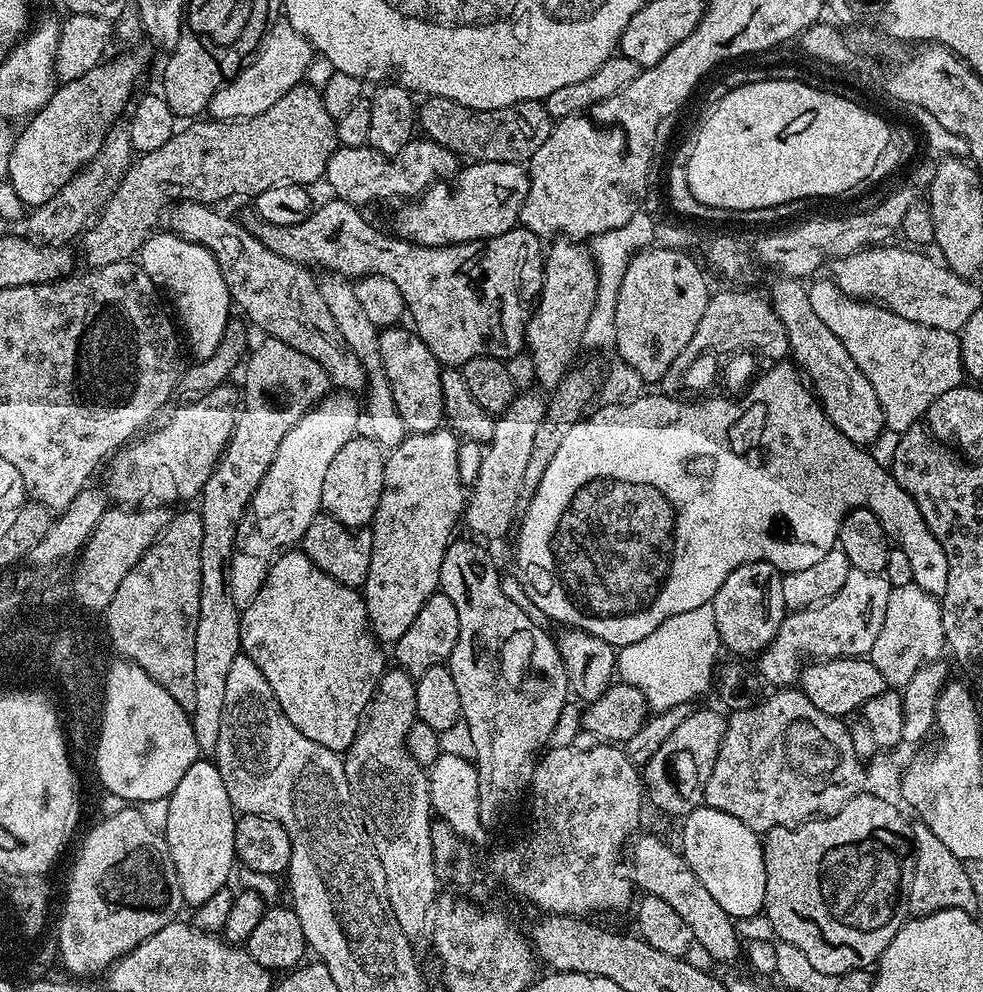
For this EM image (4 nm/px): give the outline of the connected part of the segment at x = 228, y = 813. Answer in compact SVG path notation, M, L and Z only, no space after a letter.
M197 758L167 799L169 814L162 835L178 870L184 903L195 906L218 894L229 883L232 864L237 863L234 830L238 813L230 802L230 794L226 794L222 774L208 758Z

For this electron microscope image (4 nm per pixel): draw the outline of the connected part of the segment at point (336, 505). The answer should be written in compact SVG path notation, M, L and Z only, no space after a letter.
M360 434L346 442L346 446L334 454L330 470L326 470L326 479L322 482L321 509L353 530L360 530L363 524L364 527L371 525L384 490L385 459L385 449L367 435Z

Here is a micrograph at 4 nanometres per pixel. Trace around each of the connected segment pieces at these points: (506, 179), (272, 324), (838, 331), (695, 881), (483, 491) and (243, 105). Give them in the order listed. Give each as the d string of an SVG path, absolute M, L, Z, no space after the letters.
M485 160L473 161L466 167L460 174L460 187L456 191L438 180L423 195L405 203L396 218L397 235L422 246L446 246L484 240L484 232L497 236L517 227L530 190L527 167Z
M182 200L173 208L176 209L172 212L171 232L183 240L206 246L213 252L222 270L222 278L226 278L226 286L232 296L233 305L239 311L241 308L245 312L243 315L253 329L261 328L265 337L286 342L286 346L294 346L294 350L306 354L306 358L314 358L314 362L318 362L318 366L326 370L329 381L337 389L349 394L360 394L367 389L368 375L364 363L360 361L358 354L354 354L354 350L350 350L350 346L346 346L346 338L342 338L342 330L338 330L338 322L334 322L334 317L326 306L326 298L322 298L317 277L315 275L312 277L313 273L305 265L295 264L274 254L274 250L262 246L262 242L258 242L255 234L248 231L243 223L239 224L238 221L216 212L220 210L215 207L196 204L193 200Z
M825 278L817 279L816 285L808 288L810 306L830 330L850 350L850 358L858 362L858 370L870 378L870 386L874 386L874 394L878 394L878 402L882 406L885 429L905 432L917 427L927 417L928 408L946 390L961 387L966 373L964 363L960 361L960 342L955 332L937 332L931 328L923 328L921 324L908 324L901 316L895 316L892 309L881 306L876 302L865 302L853 297L843 295L835 280Z
M637 835L630 844L630 875L641 893L662 898L677 912L686 926L690 926L692 939L712 955L713 961L732 960L741 955L742 940L737 935L737 925L728 912L716 901L716 896L703 884L701 877L684 861L683 855L656 836Z
M528 390L516 395L514 402L510 402L508 409L499 413L498 419L493 423L492 438L487 441L486 451L481 455L478 478L471 485L462 513L463 523L468 523L473 537L485 536L488 540L496 540L511 530L512 523L513 528L517 523L526 466L530 466L534 437L538 434L538 426L542 426L546 409L545 397L535 396L534 393L535 391Z
M276 21L260 41L250 63L240 74L232 77L215 92L208 107L209 115L216 120L244 120L265 113L280 98L301 83L307 75L314 49L288 24Z

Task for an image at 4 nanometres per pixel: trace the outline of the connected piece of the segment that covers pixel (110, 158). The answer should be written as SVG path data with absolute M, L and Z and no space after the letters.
M127 131L109 132L102 150L89 164L84 165L70 182L66 182L66 186L62 186L62 190L54 194L54 198L50 198L45 204L35 205L27 213L27 235L43 243L63 244L69 243L68 240L76 235L79 237L89 227L93 216L103 207L104 201L111 196L133 159L132 143L128 140Z

